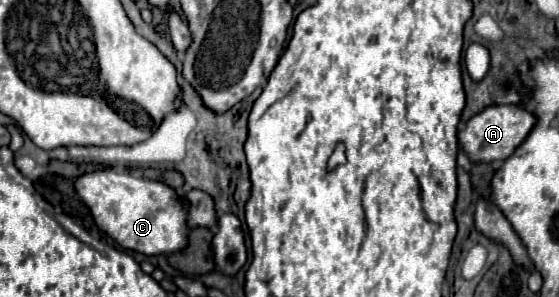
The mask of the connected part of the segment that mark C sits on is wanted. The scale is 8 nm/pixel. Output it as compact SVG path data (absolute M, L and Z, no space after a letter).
M104 168L78 176L78 180L74 182L74 190L88 206L96 226L112 236L122 248L148 256L184 248L186 206L166 184Z

